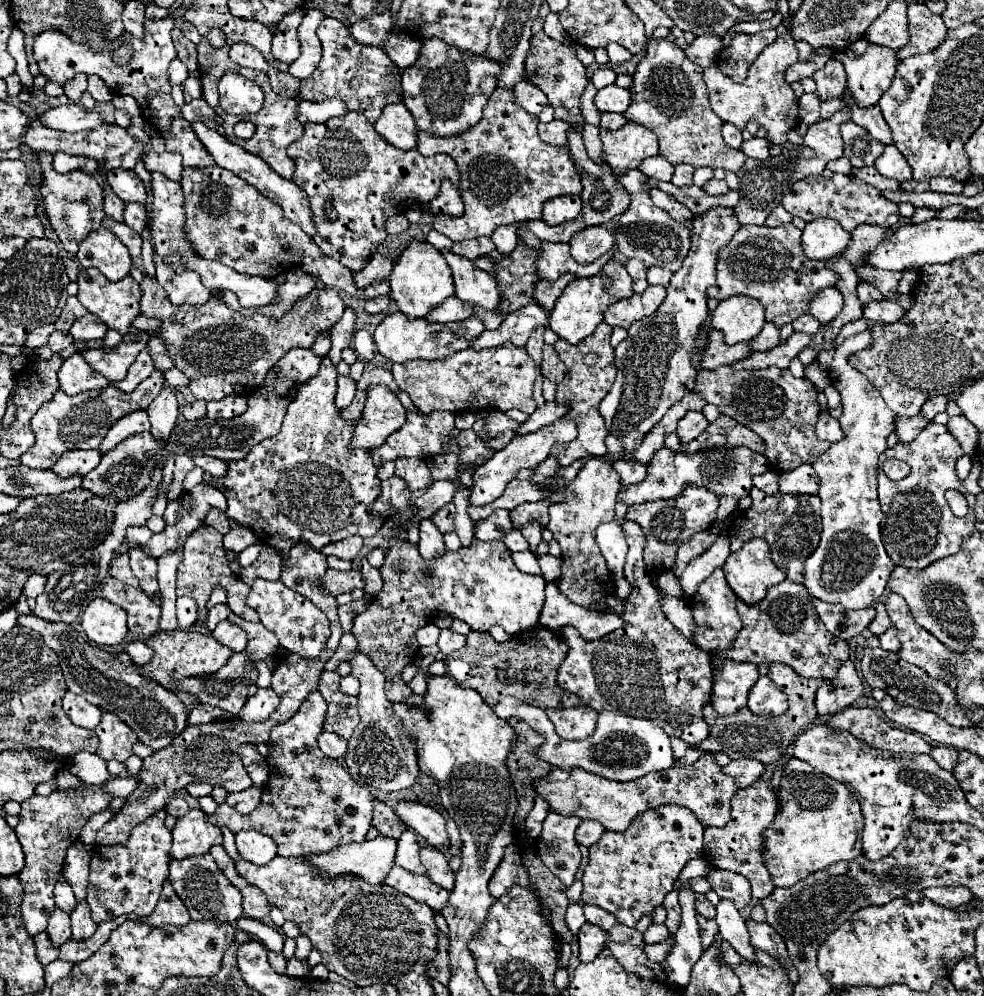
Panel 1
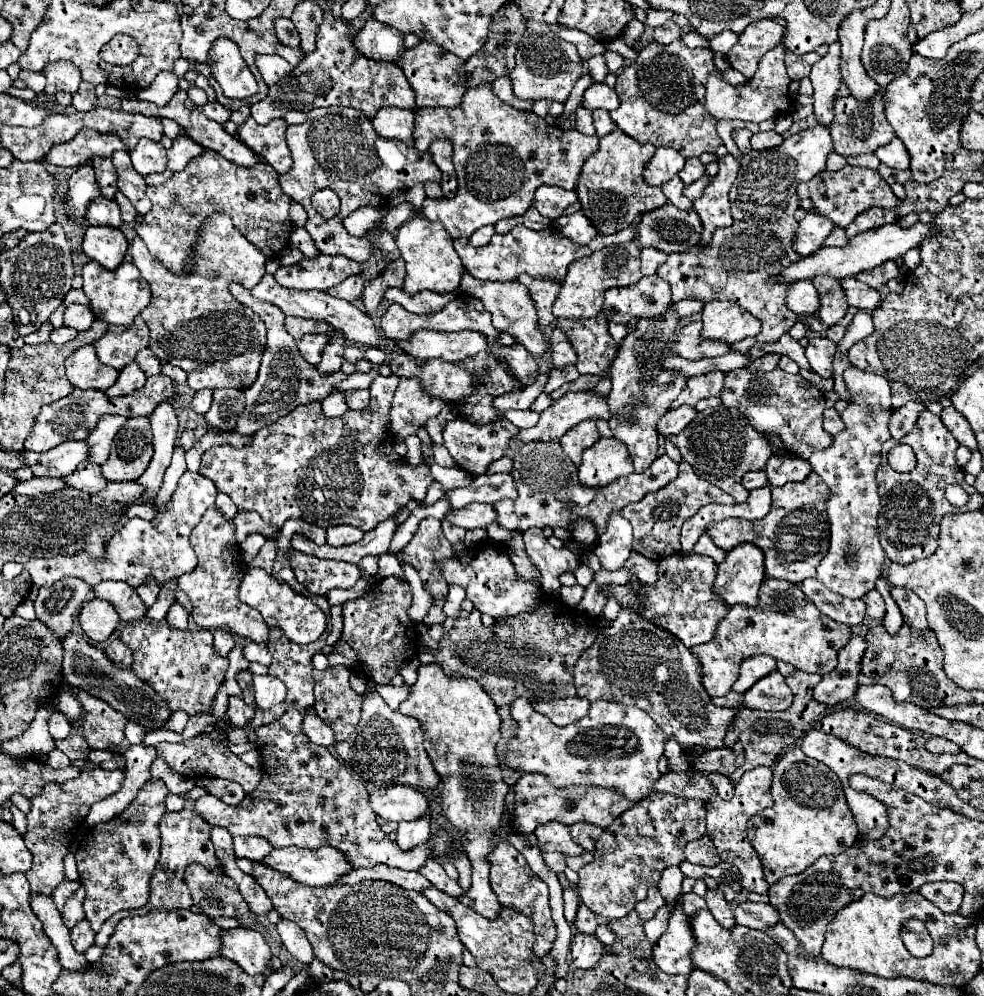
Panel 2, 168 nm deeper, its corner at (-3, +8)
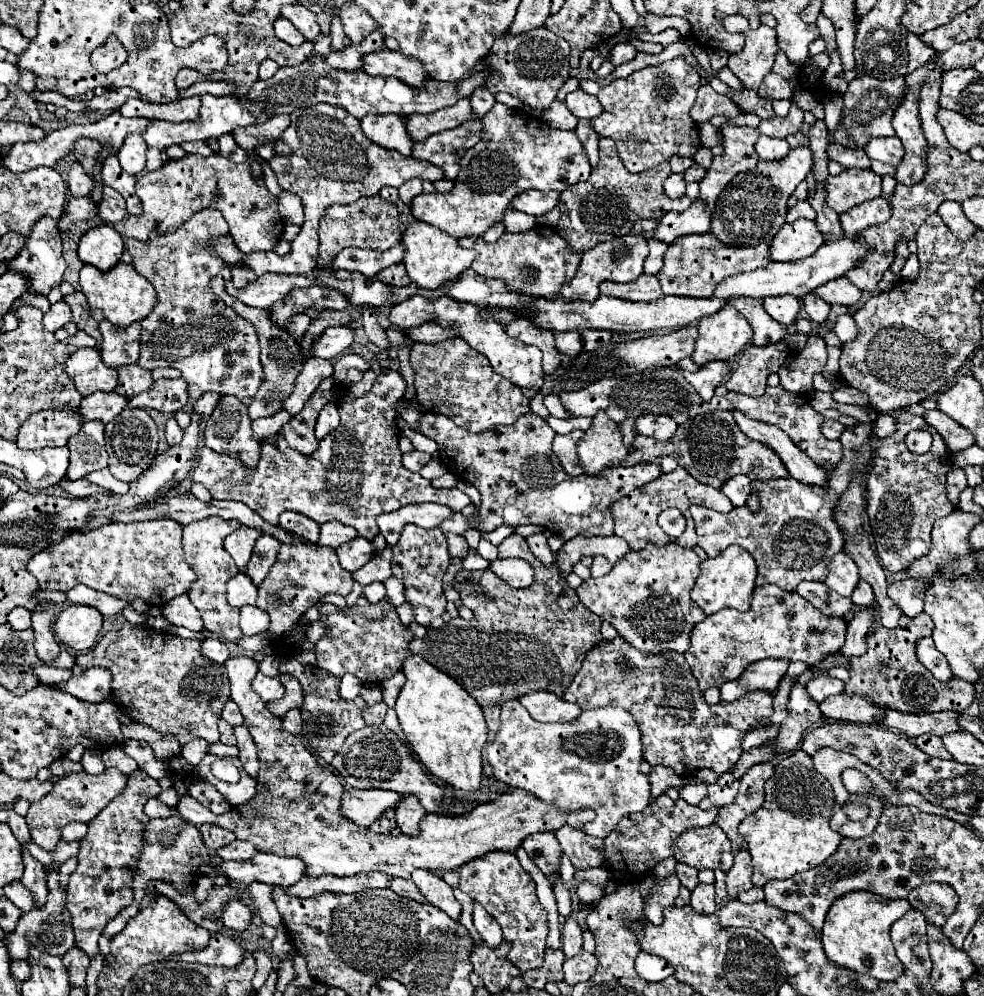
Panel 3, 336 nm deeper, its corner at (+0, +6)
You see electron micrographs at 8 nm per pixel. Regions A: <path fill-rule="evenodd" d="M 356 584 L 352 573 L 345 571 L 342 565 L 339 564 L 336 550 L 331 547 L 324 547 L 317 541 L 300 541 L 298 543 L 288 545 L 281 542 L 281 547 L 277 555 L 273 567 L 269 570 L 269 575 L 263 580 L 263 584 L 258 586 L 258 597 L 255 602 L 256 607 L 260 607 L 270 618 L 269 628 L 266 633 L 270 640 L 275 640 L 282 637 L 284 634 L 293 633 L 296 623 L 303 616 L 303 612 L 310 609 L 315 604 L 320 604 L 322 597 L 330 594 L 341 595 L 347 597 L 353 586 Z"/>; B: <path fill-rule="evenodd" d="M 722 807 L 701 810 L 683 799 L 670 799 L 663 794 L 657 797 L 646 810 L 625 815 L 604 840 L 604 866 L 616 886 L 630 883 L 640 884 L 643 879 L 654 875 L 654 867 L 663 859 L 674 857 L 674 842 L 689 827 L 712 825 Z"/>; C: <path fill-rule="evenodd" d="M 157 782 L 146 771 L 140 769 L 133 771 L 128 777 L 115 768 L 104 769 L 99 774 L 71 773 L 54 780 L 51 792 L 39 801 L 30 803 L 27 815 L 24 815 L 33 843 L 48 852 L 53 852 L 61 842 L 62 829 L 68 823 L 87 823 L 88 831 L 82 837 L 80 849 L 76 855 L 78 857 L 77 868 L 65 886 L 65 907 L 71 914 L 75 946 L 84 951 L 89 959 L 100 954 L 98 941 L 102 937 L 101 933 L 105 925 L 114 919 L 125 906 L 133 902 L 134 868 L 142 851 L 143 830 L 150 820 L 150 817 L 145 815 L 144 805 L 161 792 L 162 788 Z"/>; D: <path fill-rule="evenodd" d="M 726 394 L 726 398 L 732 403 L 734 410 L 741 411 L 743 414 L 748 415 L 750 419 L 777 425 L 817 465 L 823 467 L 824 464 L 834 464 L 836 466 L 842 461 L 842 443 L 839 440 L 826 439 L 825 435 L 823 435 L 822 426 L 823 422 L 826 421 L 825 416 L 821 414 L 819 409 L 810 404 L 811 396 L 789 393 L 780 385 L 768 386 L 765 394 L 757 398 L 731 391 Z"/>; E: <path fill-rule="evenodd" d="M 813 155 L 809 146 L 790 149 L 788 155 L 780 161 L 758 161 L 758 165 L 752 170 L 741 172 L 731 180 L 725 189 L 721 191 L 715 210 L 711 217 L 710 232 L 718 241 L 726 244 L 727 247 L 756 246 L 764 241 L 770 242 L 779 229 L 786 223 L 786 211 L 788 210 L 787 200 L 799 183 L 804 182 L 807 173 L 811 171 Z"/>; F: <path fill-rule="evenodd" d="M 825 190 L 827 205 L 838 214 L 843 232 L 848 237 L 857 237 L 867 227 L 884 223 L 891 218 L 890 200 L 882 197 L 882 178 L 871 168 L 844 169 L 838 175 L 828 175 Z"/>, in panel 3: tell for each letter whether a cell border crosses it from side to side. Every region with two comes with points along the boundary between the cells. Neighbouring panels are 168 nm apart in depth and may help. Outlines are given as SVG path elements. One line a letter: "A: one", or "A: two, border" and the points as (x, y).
A: one
B: one
C: two, border (128, 777), (122, 790), (87, 823)
D: one
E: one
F: two, border (881, 196), (879, 195), (874, 199), (855, 204), (848, 210), (838, 214)

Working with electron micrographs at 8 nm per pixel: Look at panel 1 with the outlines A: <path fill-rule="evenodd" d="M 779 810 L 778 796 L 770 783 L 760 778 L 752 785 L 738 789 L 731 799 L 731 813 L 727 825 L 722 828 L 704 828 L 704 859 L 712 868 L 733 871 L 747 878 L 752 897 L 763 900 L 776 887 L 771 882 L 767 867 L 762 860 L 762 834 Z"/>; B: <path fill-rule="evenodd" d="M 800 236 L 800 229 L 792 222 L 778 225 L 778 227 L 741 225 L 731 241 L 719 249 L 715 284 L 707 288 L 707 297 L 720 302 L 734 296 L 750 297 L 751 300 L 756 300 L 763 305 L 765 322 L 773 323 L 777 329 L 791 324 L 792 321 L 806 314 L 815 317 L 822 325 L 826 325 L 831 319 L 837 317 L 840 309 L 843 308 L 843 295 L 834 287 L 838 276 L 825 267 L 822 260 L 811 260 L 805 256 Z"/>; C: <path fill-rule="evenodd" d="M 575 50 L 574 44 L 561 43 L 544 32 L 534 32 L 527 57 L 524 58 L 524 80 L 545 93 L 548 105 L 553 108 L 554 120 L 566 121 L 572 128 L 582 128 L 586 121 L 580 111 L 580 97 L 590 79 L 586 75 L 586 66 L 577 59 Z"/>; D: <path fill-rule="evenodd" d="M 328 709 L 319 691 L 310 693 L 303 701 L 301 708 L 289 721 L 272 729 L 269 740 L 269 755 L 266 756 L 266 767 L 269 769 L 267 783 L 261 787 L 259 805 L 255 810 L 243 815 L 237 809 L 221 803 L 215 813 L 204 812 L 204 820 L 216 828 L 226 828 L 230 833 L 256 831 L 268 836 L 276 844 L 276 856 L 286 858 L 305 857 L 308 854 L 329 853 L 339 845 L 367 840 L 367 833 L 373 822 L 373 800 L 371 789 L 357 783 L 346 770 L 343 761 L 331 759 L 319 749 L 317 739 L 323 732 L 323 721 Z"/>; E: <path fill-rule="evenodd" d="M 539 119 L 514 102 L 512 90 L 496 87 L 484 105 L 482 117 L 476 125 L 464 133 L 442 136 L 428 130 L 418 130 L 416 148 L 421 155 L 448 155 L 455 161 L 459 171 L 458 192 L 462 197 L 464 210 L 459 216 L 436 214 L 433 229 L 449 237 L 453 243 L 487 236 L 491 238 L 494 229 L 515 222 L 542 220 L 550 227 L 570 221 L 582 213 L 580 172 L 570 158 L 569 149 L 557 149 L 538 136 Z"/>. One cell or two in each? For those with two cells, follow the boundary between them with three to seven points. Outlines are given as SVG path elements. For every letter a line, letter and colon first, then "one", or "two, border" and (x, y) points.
A: one
B: two, border (833, 287), (827, 286), (822, 288), (809, 301), (807, 313)
C: one
D: one
E: two, border (579, 196), (577, 194), (562, 194), (548, 198), (542, 204), (541, 219)

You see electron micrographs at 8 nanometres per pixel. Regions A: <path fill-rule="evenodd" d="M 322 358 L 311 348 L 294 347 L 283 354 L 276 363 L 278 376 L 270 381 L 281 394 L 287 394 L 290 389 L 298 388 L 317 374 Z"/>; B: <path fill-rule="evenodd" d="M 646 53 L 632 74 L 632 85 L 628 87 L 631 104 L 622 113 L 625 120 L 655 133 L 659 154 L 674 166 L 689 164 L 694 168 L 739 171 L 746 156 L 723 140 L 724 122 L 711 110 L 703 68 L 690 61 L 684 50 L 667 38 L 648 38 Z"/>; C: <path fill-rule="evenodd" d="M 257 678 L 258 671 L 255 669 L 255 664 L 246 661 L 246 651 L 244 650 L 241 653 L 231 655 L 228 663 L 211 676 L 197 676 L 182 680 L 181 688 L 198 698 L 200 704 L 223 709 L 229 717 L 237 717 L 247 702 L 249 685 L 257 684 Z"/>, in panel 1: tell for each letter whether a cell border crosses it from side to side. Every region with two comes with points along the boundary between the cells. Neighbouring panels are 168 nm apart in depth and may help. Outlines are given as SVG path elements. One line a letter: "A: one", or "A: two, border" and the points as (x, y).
A: one
B: one
C: one

